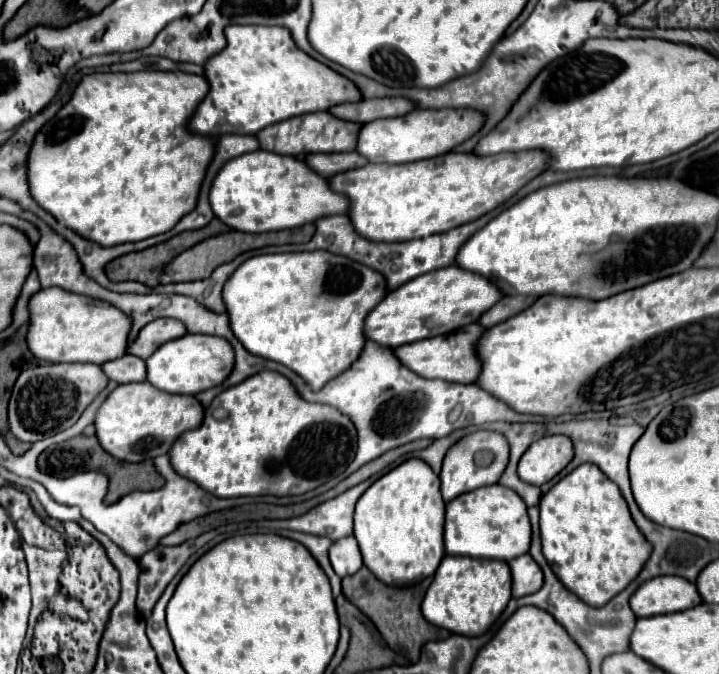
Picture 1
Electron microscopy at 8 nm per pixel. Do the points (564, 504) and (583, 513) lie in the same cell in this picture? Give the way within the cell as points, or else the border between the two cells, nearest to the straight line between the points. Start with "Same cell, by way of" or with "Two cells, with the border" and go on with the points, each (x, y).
Same cell, by way of (574, 517)

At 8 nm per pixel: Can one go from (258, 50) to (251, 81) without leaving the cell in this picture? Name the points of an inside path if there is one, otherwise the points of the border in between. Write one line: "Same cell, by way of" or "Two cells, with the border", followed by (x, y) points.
Same cell, by way of (267, 67)

